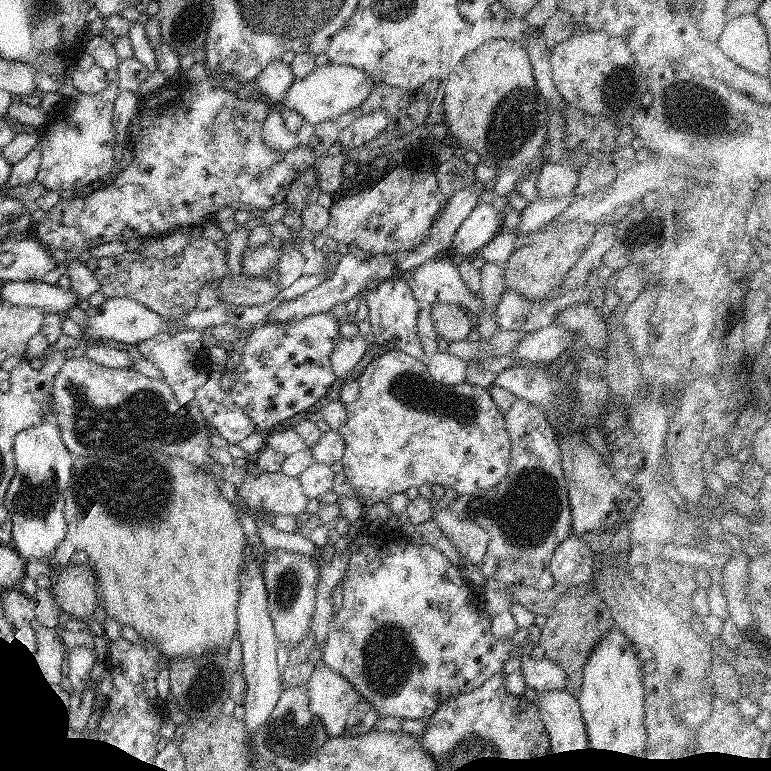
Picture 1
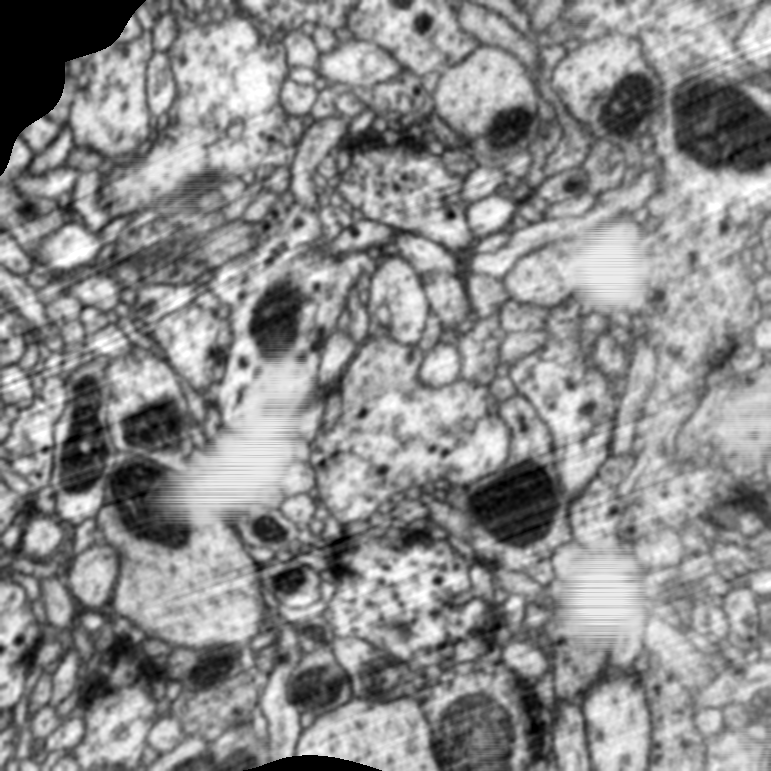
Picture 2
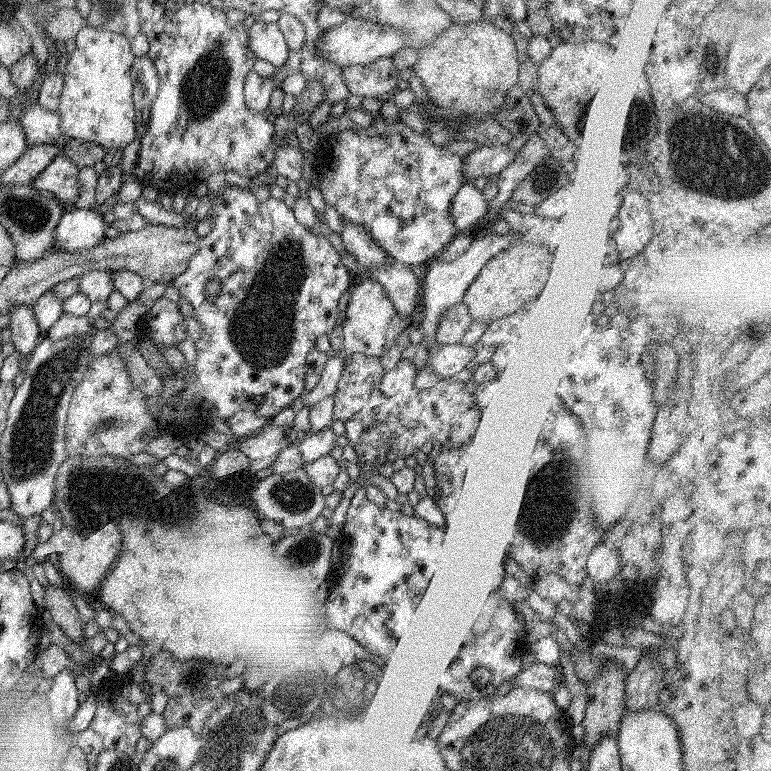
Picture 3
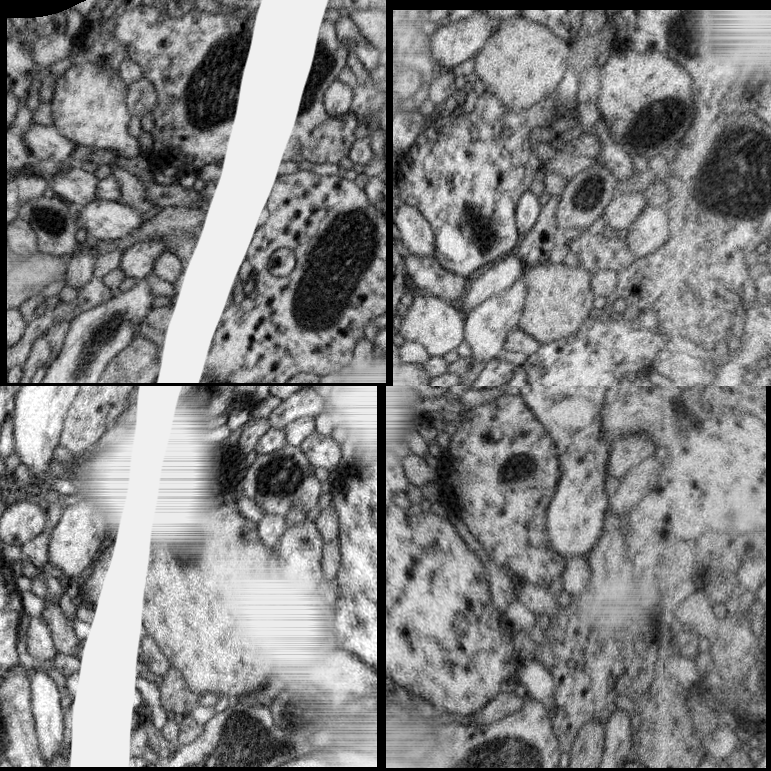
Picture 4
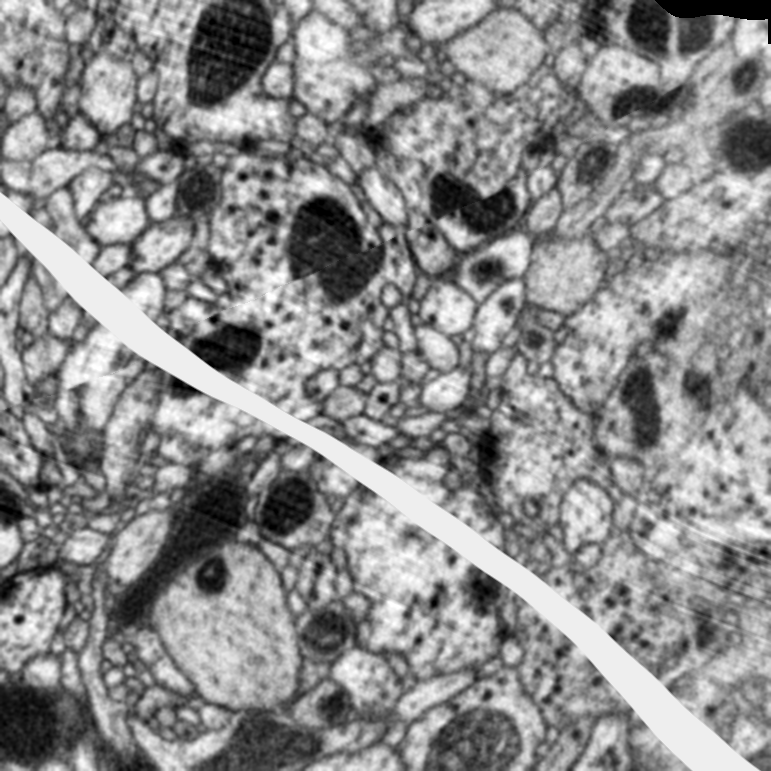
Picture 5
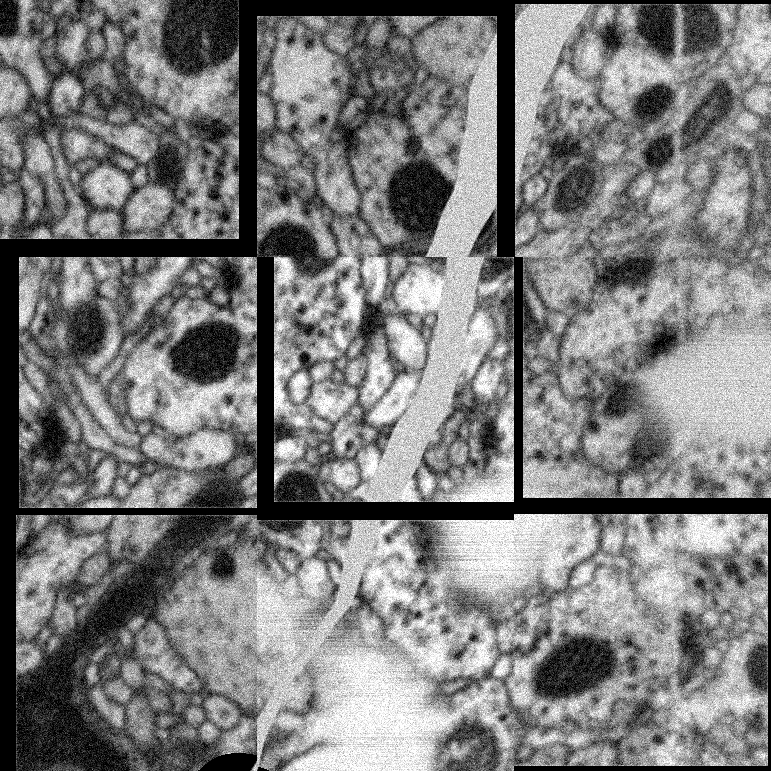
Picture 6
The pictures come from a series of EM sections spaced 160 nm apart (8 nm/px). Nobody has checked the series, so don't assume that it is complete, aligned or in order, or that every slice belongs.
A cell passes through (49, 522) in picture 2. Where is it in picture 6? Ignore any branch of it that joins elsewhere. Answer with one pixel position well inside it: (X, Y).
(87, 519)

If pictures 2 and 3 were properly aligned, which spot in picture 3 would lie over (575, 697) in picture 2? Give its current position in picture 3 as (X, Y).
(604, 708)

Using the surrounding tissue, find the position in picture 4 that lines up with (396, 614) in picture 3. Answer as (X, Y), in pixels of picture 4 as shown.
(426, 649)

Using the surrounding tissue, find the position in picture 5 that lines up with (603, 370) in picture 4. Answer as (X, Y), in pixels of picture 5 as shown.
(617, 334)

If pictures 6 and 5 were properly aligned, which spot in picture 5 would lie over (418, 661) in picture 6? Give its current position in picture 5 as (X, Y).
(423, 661)

